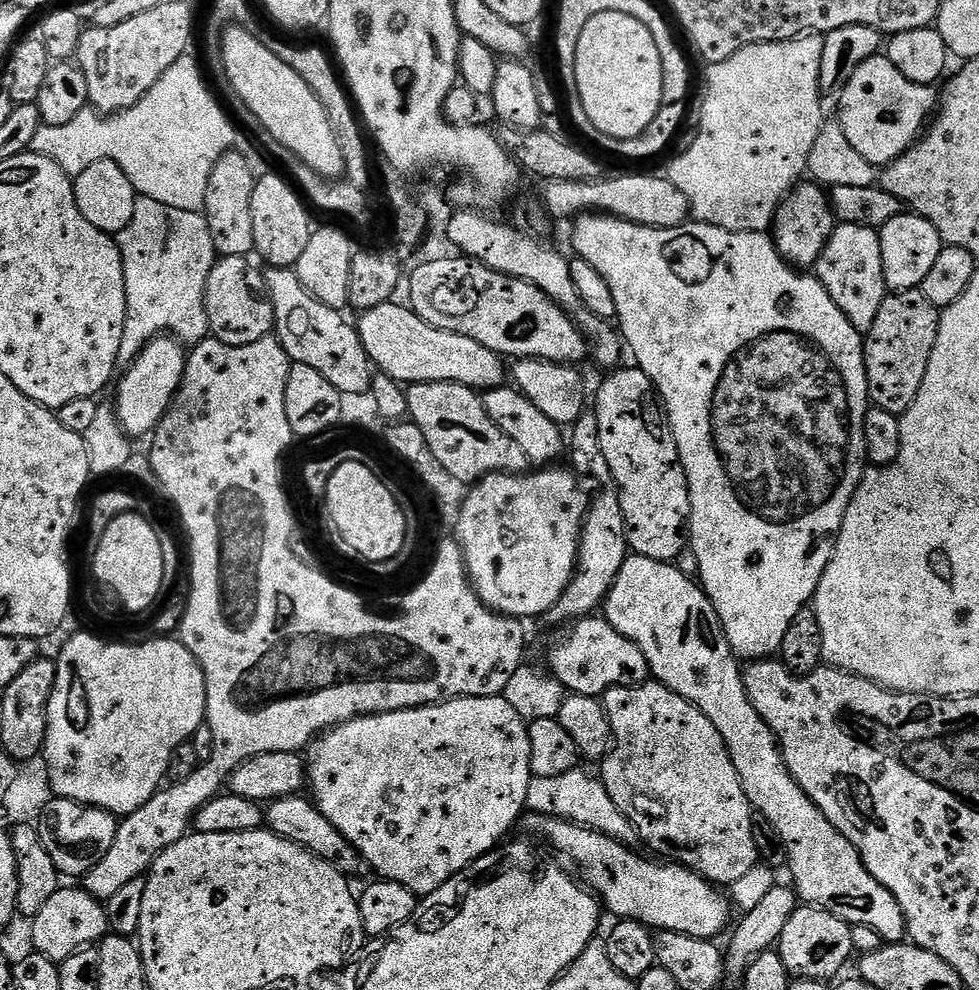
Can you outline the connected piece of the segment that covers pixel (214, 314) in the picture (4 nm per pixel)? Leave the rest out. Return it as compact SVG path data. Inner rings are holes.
M226 256L217 259L206 282L204 305L209 333L226 346L250 346L273 331L276 319L274 306L268 297L264 272L252 265L246 256Z

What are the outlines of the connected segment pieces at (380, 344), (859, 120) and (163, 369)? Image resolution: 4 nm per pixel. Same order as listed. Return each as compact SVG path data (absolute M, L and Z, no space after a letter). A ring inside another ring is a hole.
M389 302L382 306L374 306L359 313L358 331L362 338L362 346L366 346L366 354L372 359L377 369L384 371L383 375L392 382L401 380L404 386L409 384L461 384L467 388L487 390L499 388L506 380L506 364L500 353L491 352L474 340L466 338L462 334L454 334L446 330L440 330L427 324L411 307L404 308L397 302Z
M883 55L871 56L869 60L862 62L862 66L858 66L858 70L854 70L854 74L850 74L850 78L845 80L839 89L840 117L838 117L838 123L840 129L846 134L850 146L854 146L854 150L858 150L858 154L862 154L866 162L877 166L887 166L904 155L921 135L925 127L924 119L928 115L929 117L933 115L938 104L937 98L935 100L932 97L932 91L933 89L927 84L915 84L907 80L894 66L894 62L890 62Z
M157 338L150 341L141 350L139 356L131 361L129 368L132 369L124 377L123 375L119 377L120 389L116 392L114 412L121 428L128 433L129 437L137 438L136 436L144 435L147 437L155 433L156 425L160 423L165 412L172 407L172 398L180 388L184 377L185 359L186 352L181 341L175 338Z

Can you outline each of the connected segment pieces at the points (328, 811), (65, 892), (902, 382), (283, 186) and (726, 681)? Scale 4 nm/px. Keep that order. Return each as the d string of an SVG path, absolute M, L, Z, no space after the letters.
M503 695L461 696L455 700L446 700L443 704L427 704L425 708L357 716L356 719L337 724L335 728L317 736L306 752L306 780L310 788L312 784L310 796L316 809L326 814L330 823L356 848L361 861L377 872L375 875L379 879L398 882L398 886L406 886L406 890L410 890L418 898L434 894L438 886L450 882L454 874L470 867L478 857L486 855L505 839L503 836L515 826L520 811L525 811L526 794L533 778L528 724L520 717L518 710L514 710L514 706L504 700Z
M62 886L38 910L38 914L32 917L34 926L34 946L35 951L41 956L50 958L57 962L63 962L70 958L81 948L95 945L104 939L109 931L108 914L105 905L99 900L95 900L89 892L85 892L83 887L68 888Z
M919 290L892 292L884 297L874 326L864 336L864 365L868 375L868 398L875 407L901 417L918 398L926 366L938 338L941 309L926 302Z
M261 175L250 198L250 219L254 222L256 243L255 255L257 257L260 255L265 260L265 265L274 268L295 269L298 258L302 258L306 242L310 242L314 231L311 216L313 213L309 205L302 199L301 193L291 183L289 184L280 176Z
M630 554L622 562L622 570L618 570L618 574L612 583L612 588L602 601L602 616L603 619L607 620L610 626L614 626L614 630L618 630L618 634L630 638L630 642L634 642L638 646L638 650L642 650L642 654L646 654L649 673L651 673L659 683L666 685L670 690L674 690L674 694L686 698L686 702L690 702L698 710L702 710L702 714L706 714L706 718L710 718L710 722L714 722L714 730L718 730L718 734L722 734L722 742L726 742L726 750L730 754L730 762L734 762L734 770L738 770L738 778L742 782L742 790L746 790L746 798L757 813L769 819L770 825L776 828L780 840L784 844L785 852L788 855L786 868L787 871L792 871L792 881L790 881L790 884L797 897L799 897L805 905L814 908L824 908L830 914L834 914L837 918L844 920L850 925L861 924L862 926L870 926L870 930L878 930L881 941L889 944L901 943L901 941L905 939L906 929L904 927L904 915L898 906L898 902L884 886L879 884L879 882L864 869L864 863L858 854L858 850L828 821L826 814L822 814L822 810L818 810L818 806L814 806L814 802L801 790L798 786L798 782L790 774L790 770L786 766L783 756L780 755L780 746L776 743L776 735L772 733L770 726L766 726L766 722L760 717L758 710L754 710L754 706L746 694L741 661L732 653L732 647L726 638L726 634L722 630L718 614L714 610L714 606L708 601L708 596L704 593L703 587L701 587L693 577L682 574L682 570L678 570L675 563Z

